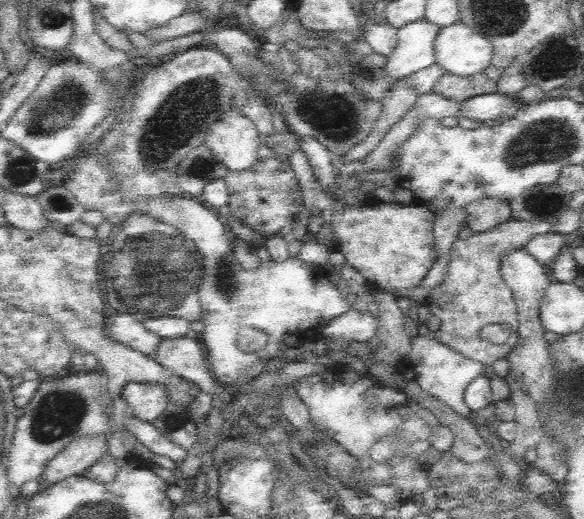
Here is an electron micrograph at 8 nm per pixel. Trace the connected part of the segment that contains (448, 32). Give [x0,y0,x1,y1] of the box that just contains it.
[434,21,492,77]

